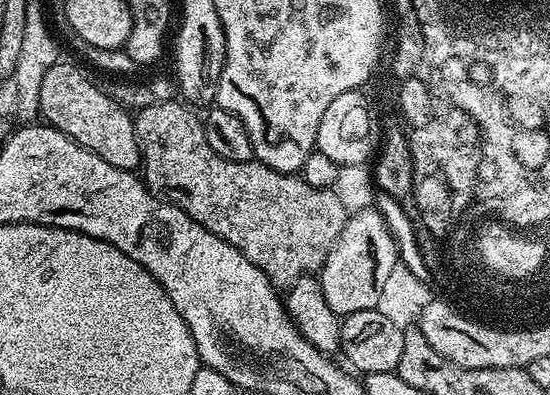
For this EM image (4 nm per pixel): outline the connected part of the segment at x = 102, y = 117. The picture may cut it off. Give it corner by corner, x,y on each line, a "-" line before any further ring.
60,62
49,66
41,81
39,116
51,127
77,142
85,150
105,158
109,166
128,170
140,167
139,143
135,137
135,122
132,113
105,94
98,83
90,84
79,68

